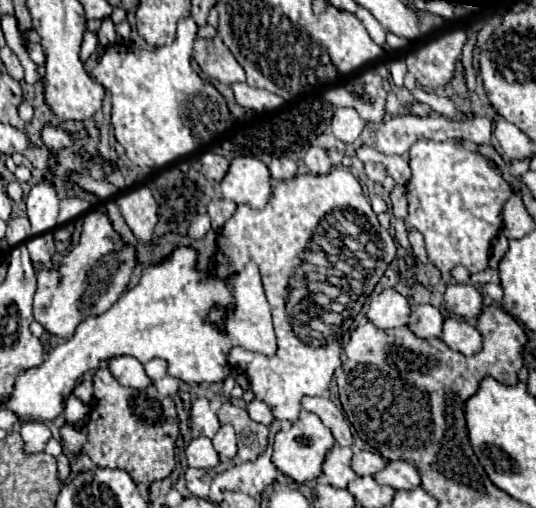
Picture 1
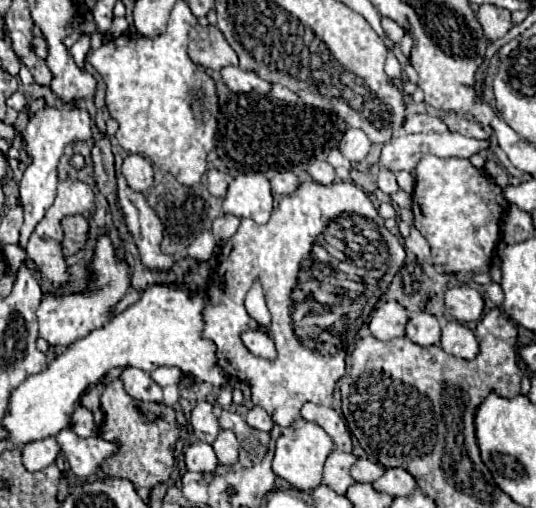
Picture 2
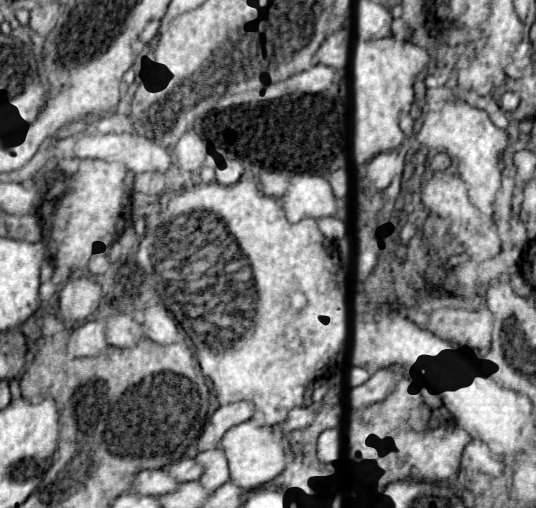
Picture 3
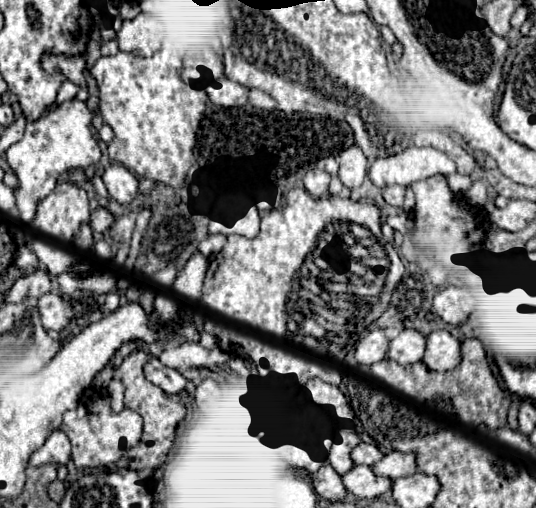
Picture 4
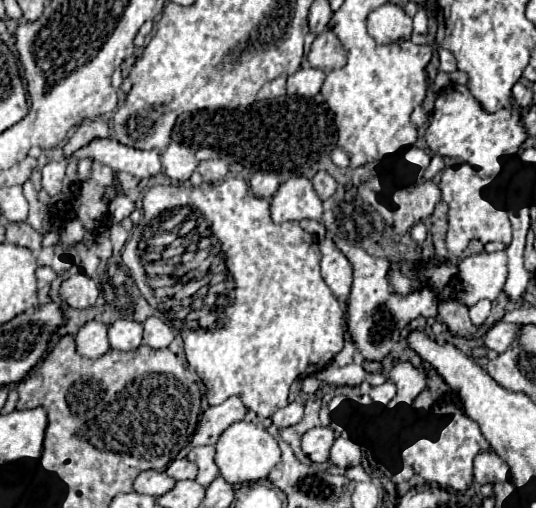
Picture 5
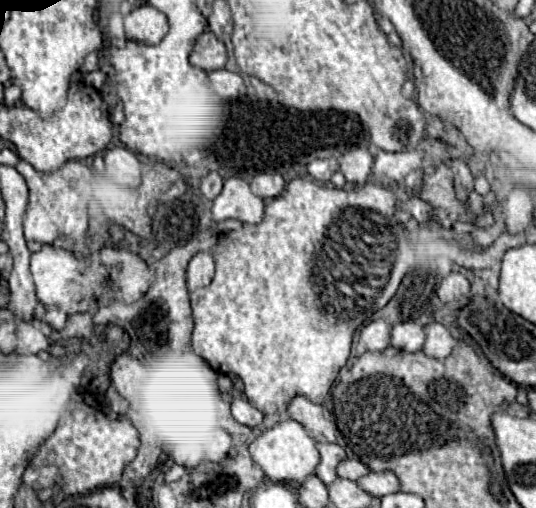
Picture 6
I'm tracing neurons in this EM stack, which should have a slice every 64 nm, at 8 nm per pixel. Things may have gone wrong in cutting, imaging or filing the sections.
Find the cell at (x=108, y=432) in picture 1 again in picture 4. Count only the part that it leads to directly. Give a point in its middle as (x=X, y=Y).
(x=162, y=412)

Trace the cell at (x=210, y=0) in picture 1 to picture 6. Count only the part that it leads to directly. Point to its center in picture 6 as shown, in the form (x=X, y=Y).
(x=220, y=22)

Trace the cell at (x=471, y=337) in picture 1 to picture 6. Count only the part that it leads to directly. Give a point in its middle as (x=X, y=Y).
(x=439, y=342)

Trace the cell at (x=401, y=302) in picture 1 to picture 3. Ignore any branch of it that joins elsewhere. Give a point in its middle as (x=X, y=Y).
(x=156, y=324)

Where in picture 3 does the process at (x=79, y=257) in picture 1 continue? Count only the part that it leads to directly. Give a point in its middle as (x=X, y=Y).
(x=471, y=327)

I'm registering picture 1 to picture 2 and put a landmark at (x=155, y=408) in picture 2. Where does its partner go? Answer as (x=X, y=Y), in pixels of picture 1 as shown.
(x=151, y=400)

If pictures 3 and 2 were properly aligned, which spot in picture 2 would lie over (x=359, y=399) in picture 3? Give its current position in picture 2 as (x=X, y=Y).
(x=158, y=399)

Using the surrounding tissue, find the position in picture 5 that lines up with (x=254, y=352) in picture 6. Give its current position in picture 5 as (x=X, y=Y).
(x=281, y=352)

